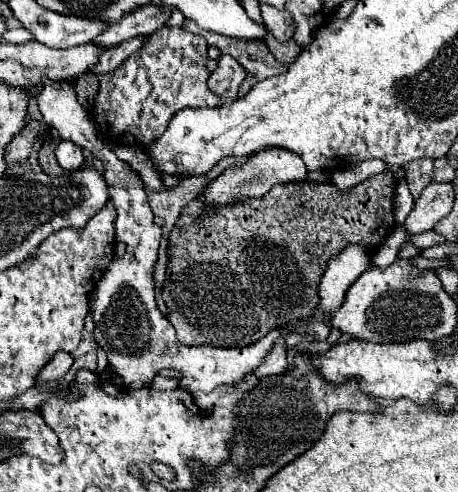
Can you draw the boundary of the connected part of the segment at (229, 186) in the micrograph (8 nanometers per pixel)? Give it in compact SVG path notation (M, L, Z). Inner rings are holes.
M266 150L266 154L254 154L252 160L238 168L226 170L220 178L216 178L212 184L206 186L206 202L214 202L214 206L224 206L230 204L236 198L244 196L264 196L274 184L278 182L294 182L294 180L304 180L306 178L306 166L302 166L300 158L294 158L294 154L286 154L284 150Z

